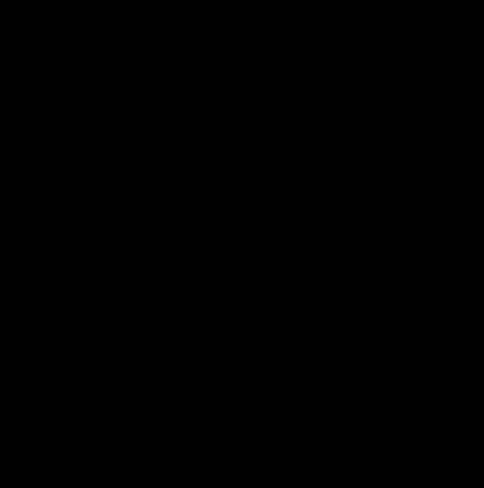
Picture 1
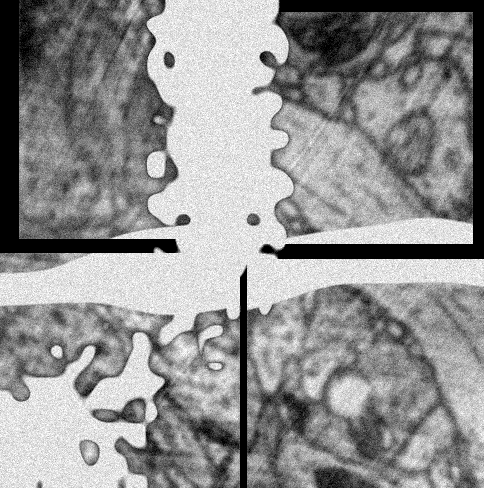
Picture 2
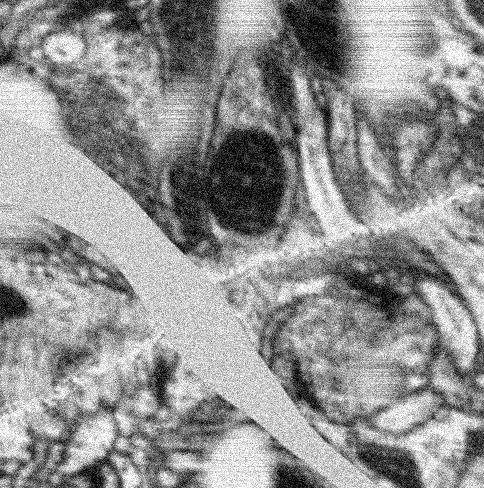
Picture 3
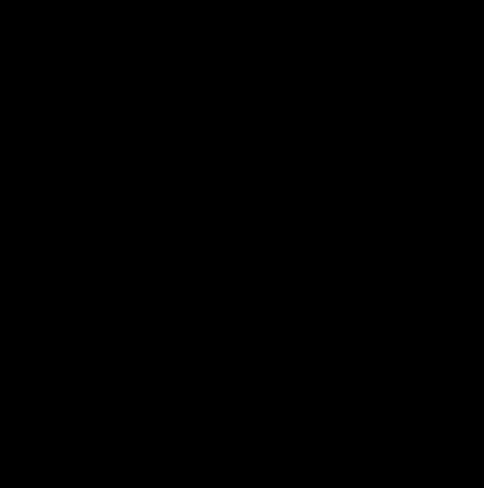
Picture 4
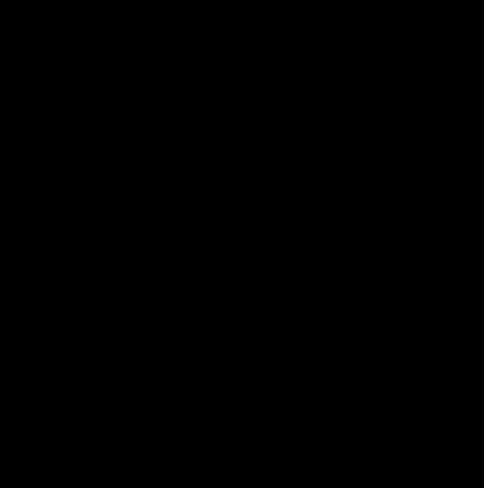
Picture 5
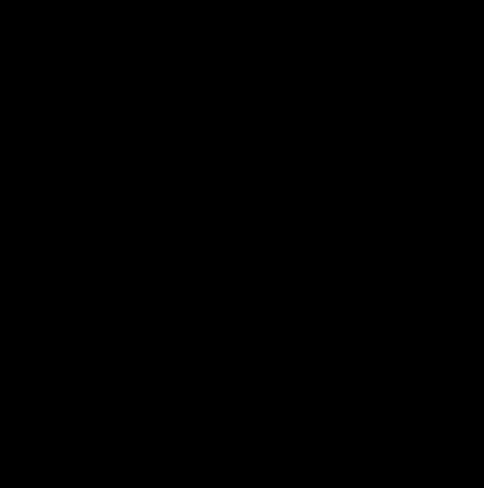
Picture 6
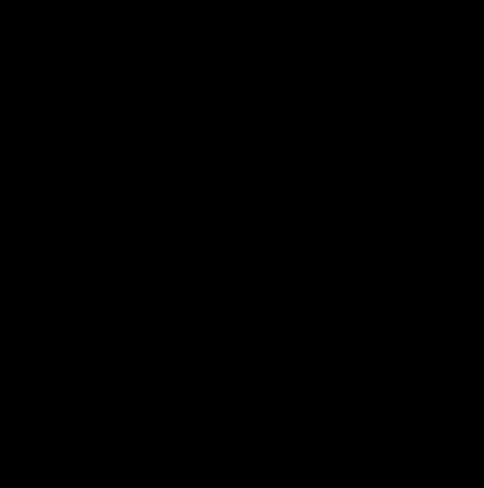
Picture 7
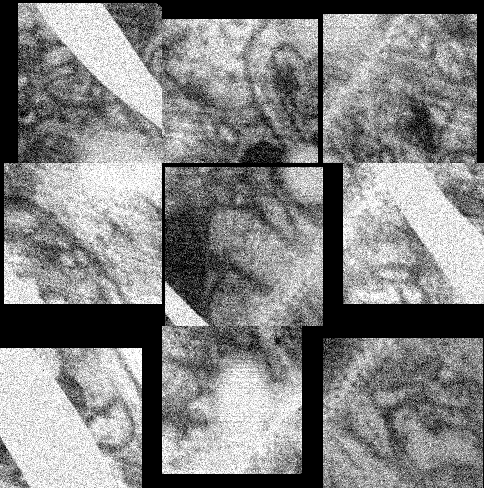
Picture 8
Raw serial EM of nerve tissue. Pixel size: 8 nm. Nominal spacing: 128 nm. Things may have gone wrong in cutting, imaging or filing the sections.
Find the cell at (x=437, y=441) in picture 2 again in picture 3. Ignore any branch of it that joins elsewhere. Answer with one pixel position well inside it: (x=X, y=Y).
(x=409, y=412)

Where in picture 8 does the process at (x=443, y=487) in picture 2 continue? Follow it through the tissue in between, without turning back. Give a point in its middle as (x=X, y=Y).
(x=128, y=391)

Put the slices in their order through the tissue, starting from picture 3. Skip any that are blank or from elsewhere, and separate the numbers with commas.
3, 8, 2

